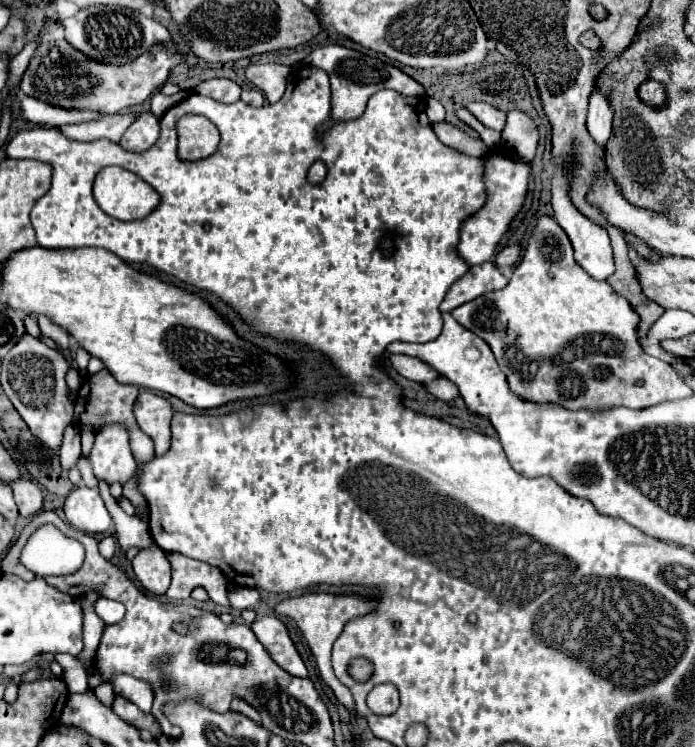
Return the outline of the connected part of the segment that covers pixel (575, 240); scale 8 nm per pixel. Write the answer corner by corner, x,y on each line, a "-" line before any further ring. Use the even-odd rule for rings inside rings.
561,168
555,170
555,176
553,176
553,210
555,210
555,220
561,224
561,228
567,232
571,244
573,244
573,250
575,250
575,260
577,264
595,280
607,280
613,272
615,272
615,264
613,264
613,252
611,252
611,244
609,244
609,234
603,226
591,222
589,218
585,218
569,200
567,196
567,182
563,184
557,184
557,180
561,180

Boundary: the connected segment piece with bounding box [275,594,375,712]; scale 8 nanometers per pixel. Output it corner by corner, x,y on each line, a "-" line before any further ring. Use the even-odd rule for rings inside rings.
305,594
305,596
299,596
299,598
287,598
287,600
281,600
277,604
277,614
283,614
283,616
289,616
297,622
299,630
303,632
309,648
311,648
311,654
315,656
315,662
317,662
317,668
319,668
319,674
323,678
323,682
333,690
335,698
339,700
341,706
345,706
345,710
349,712
355,712
355,700
351,696
351,692
339,682
335,680
335,674
333,674
333,668
331,668
331,646
333,642
339,638
345,622
349,622
351,618
355,616
361,616
369,610
373,610
375,602
369,600
369,598
355,598
355,596
333,596
333,594

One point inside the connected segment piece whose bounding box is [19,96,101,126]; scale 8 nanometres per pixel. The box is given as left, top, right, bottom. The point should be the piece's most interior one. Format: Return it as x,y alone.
36,111

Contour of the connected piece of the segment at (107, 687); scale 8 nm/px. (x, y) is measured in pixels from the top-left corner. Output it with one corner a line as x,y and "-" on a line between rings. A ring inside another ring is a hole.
109,682
100,684
97,688
93,689
93,692
101,703
111,707
116,693

